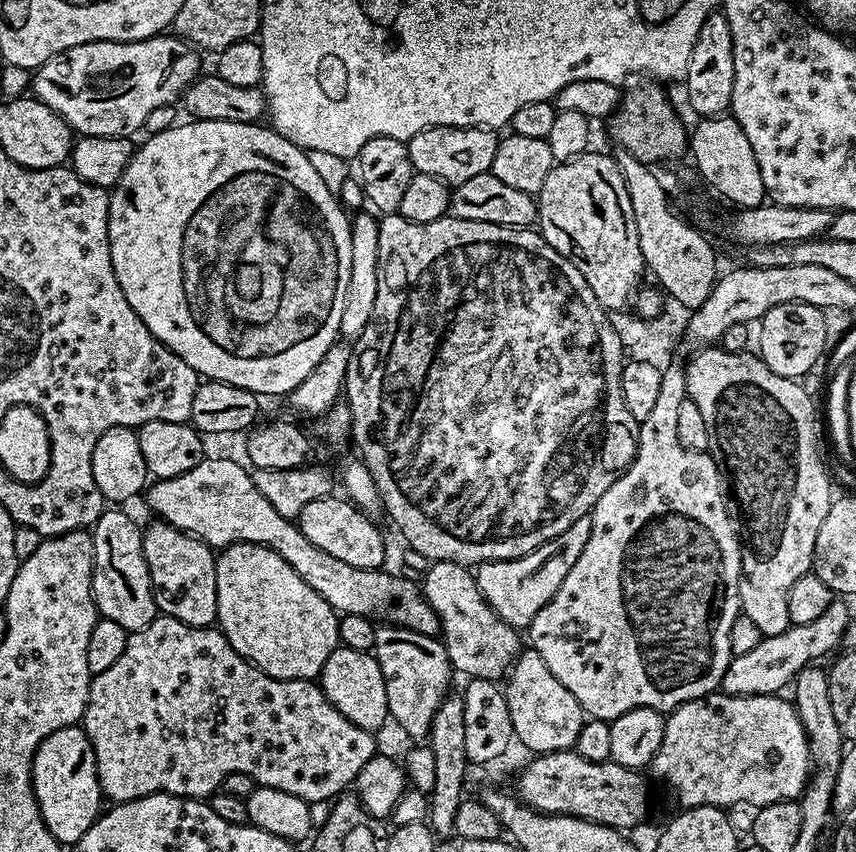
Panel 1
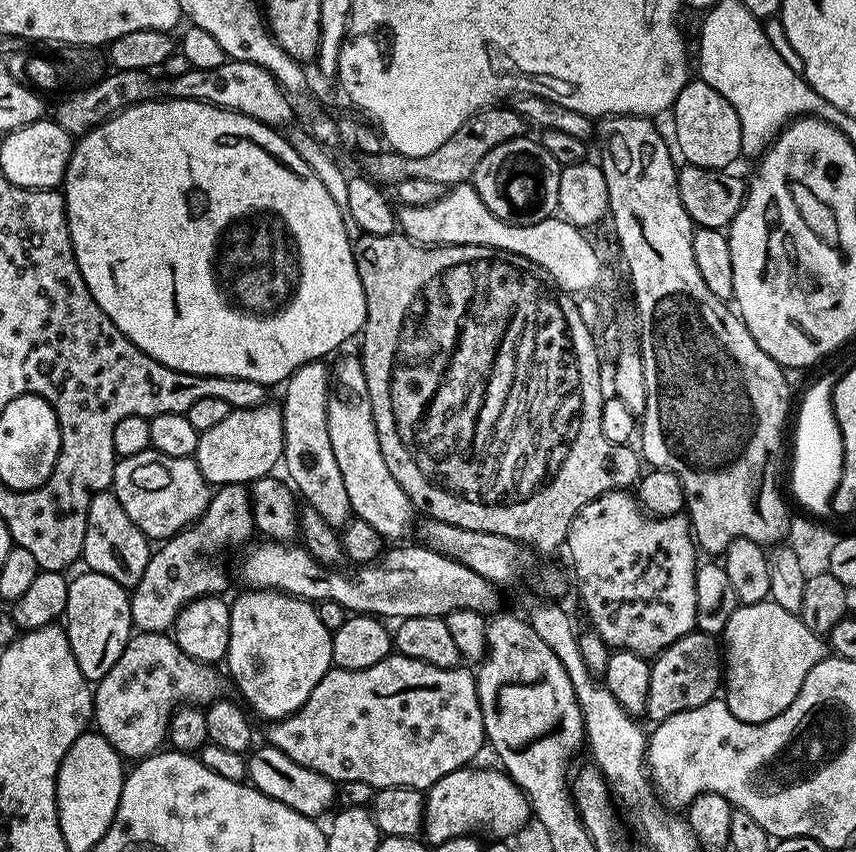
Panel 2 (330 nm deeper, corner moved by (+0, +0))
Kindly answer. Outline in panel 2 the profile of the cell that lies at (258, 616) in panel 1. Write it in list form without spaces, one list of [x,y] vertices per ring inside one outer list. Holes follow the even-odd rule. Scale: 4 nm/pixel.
[[[244,590],[244,593],[230,604],[230,646],[228,647],[228,655],[226,657],[226,665],[228,664],[228,672],[232,675],[232,680],[236,683],[238,691],[244,695],[243,703],[249,709],[253,708],[260,716],[265,716],[265,721],[280,720],[283,716],[294,714],[306,702],[306,698],[310,698],[310,690],[314,690],[314,686],[318,686],[318,682],[322,682],[322,678],[328,673],[328,669],[333,667],[332,662],[332,633],[326,630],[326,626],[322,626],[321,620],[316,613],[316,604],[307,600],[302,600],[298,596],[289,596],[286,592],[277,592],[275,590]]]

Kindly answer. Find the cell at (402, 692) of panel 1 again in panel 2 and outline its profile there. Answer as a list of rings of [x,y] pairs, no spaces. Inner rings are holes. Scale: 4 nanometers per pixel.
[[[324,362],[304,364],[283,385],[284,404],[280,408],[284,419],[282,468],[288,471],[287,479],[299,499],[322,514],[322,518],[332,528],[340,530],[353,519],[354,513],[350,497],[346,494],[346,482],[342,482],[342,470],[338,470],[338,462],[334,459],[330,433],[326,427],[330,395],[330,368],[326,365]]]

